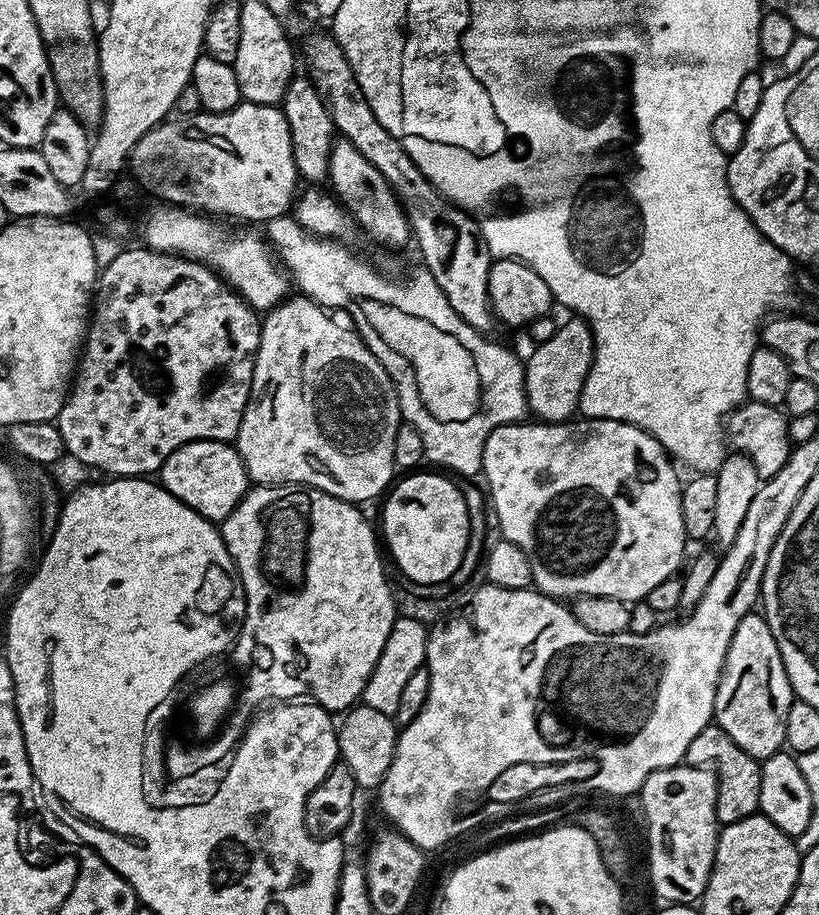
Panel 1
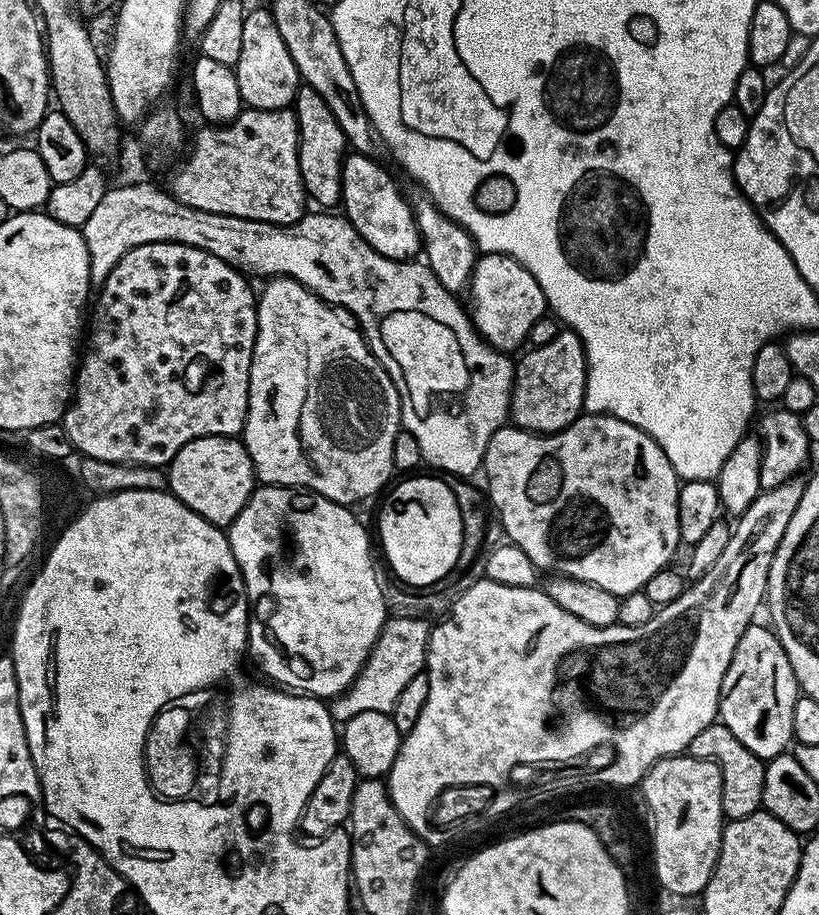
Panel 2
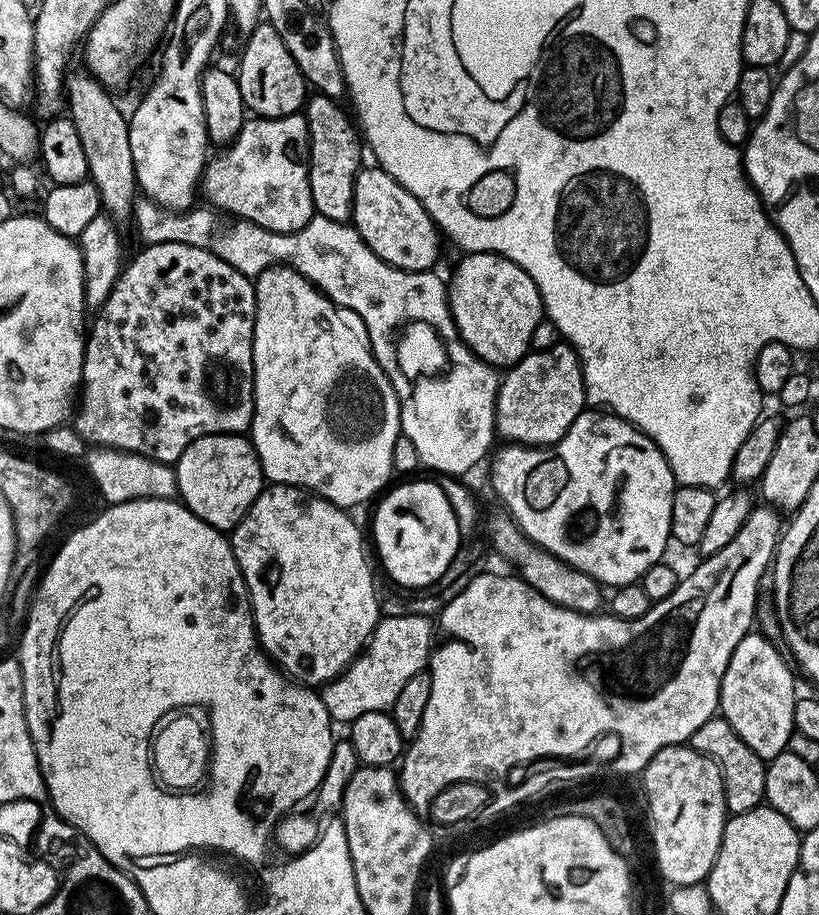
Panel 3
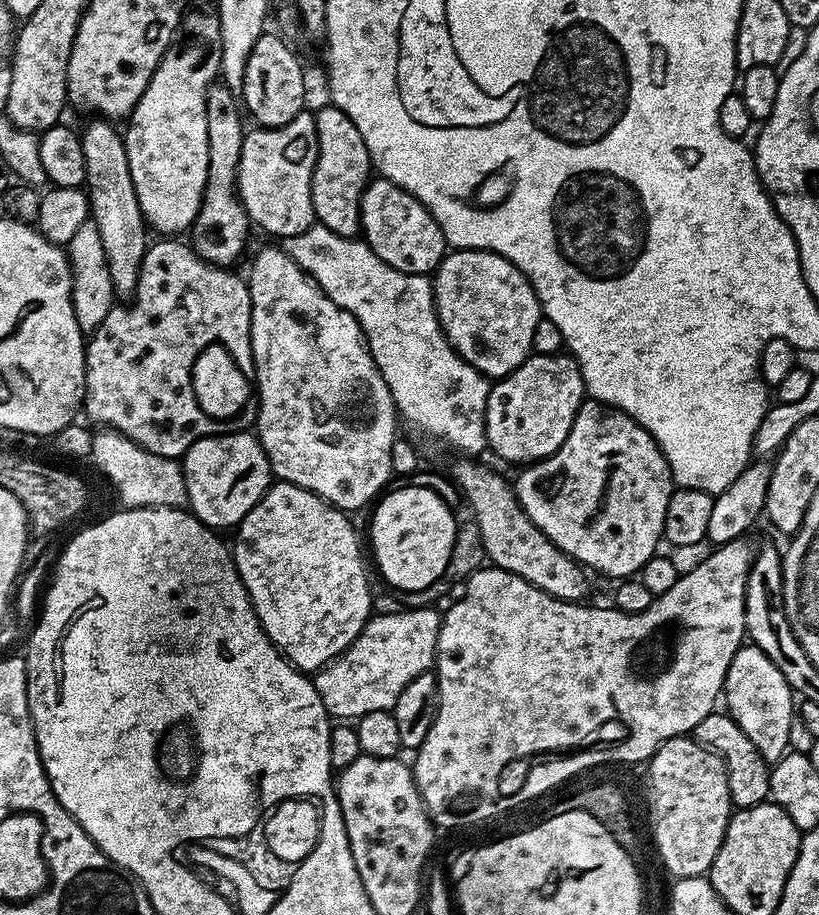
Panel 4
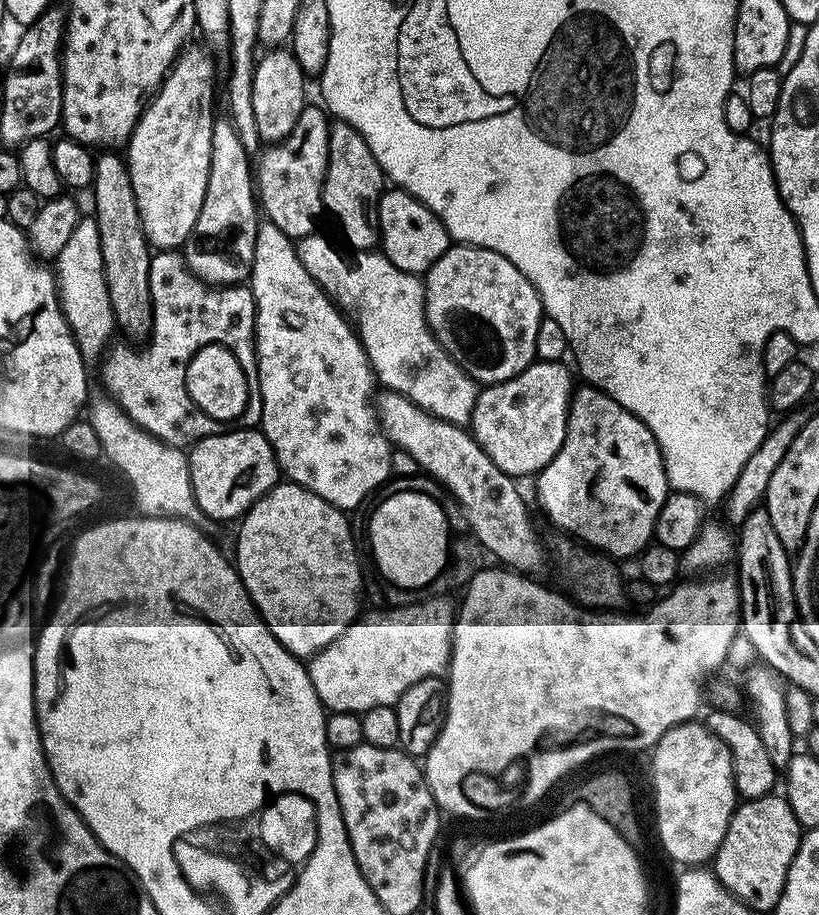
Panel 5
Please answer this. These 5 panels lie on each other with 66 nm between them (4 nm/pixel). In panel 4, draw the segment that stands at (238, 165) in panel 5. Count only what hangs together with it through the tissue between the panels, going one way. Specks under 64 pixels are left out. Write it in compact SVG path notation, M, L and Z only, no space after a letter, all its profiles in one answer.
M223 82L211 85L206 94L208 177L200 203L200 213L196 216L190 234L190 243L203 260L221 266L232 266L248 244L250 221L244 203L240 200L240 193L236 190L236 175L246 135L243 119L245 120L245 117L242 115L242 104L238 97Z

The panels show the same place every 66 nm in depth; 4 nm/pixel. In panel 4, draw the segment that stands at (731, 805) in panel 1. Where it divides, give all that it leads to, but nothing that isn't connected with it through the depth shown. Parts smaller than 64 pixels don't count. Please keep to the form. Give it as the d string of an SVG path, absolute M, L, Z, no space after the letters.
M714 710L706 714L706 718L702 718L702 722L692 728L690 735L692 739L703 744L705 748L712 749L724 759L730 798L737 809L762 804L769 799L769 761L764 760L762 754L758 754L758 746L754 746L750 738L746 738L746 730L742 730L742 726L738 726L738 722L733 716L729 716L727 711Z

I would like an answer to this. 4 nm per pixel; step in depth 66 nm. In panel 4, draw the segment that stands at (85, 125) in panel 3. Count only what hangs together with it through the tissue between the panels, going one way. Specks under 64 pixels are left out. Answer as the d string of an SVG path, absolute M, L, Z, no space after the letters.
M104 118L89 120L92 121L85 126L84 132L79 133L79 137L82 142L82 154L86 158L84 184L88 194L90 220L102 238L113 293L117 297L132 298L135 297L136 288L140 284L140 267L144 255L148 253L149 229L140 209L138 194L134 190L134 178L130 178L130 162L121 129Z

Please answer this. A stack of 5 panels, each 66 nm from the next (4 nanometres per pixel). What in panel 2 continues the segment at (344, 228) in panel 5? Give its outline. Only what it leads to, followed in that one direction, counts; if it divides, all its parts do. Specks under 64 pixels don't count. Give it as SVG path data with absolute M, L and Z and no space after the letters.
M302 86L296 91L296 102L294 105L296 121L300 127L300 173L304 183L304 191L307 199L312 200L313 205L324 210L332 210L342 200L342 170L344 157L349 142L342 134L342 126L338 126L338 118L330 114L330 106L322 102L322 94L318 90Z

